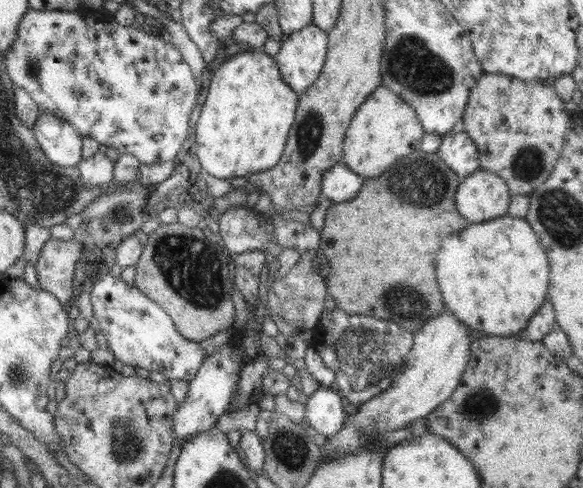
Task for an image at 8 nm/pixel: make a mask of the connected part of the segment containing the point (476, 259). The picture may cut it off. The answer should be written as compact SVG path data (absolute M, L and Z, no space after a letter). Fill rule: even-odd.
M509 215L482 223L470 223L456 234L442 238L442 246L436 254L436 280L446 310L471 330L480 330L488 337L506 337L524 330L532 315L548 299L550 265L546 251L538 242L538 237L525 219Z

